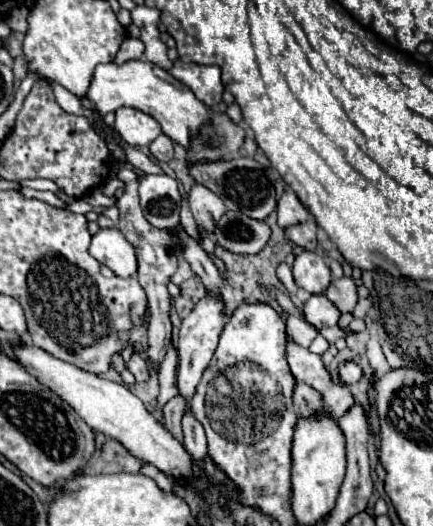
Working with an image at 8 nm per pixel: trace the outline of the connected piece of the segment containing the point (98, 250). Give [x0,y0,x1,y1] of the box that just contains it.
[90,228,138,278]

